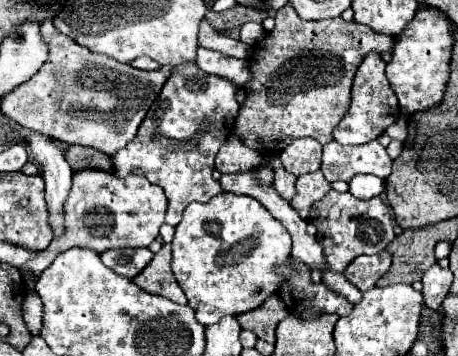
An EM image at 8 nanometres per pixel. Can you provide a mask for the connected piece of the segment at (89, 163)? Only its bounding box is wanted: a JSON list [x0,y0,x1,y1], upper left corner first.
[65,145,113,171]

